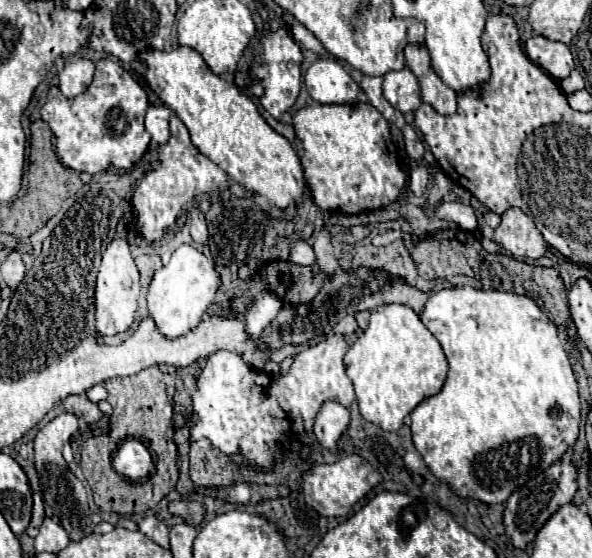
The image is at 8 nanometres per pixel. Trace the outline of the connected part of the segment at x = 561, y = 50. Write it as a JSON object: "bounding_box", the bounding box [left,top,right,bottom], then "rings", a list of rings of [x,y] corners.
{"bounding_box":[525,36,575,80],"rings":[[[533,36],[531,40],[525,42],[525,50],[527,50],[527,56],[537,66],[541,66],[547,74],[551,74],[557,80],[567,78],[571,74],[571,70],[575,68],[569,46],[565,46],[561,42],[547,40],[543,36]]]}

